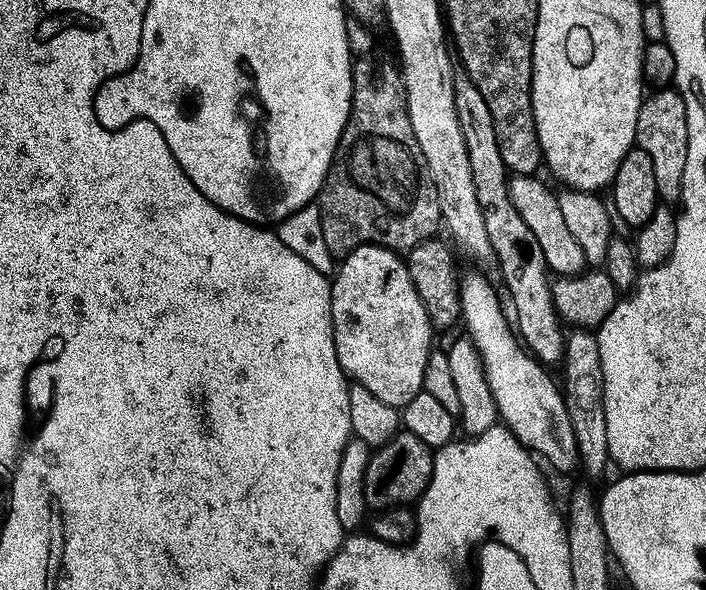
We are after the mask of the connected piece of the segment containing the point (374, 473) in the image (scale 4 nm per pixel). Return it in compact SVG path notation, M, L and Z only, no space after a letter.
M403 430L397 432L392 439L380 445L368 457L364 500L369 509L383 510L397 508L400 505L415 505L420 495L428 488L435 461L434 449L426 446L422 438L414 438L414 434Z

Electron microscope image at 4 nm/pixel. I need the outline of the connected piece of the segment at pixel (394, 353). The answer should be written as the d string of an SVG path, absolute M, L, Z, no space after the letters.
M363 244L339 261L330 283L334 350L338 354L338 362L344 375L349 381L366 386L366 390L370 390L374 398L394 406L397 410L403 409L404 404L414 398L414 394L422 391L426 358L434 348L434 329L426 314L426 306L422 306L422 298L418 298L418 290L414 290L407 263L389 248L377 244Z

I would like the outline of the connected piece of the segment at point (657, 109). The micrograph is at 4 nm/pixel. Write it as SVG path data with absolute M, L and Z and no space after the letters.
M663 87L649 91L638 110L635 147L646 150L654 162L654 182L658 182L658 194L665 205L672 206L680 199L682 174L686 174L686 150L688 149L688 123L684 95L675 87Z

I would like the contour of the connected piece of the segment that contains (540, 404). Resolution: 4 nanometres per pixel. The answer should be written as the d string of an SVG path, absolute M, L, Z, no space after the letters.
M465 275L461 279L462 324L468 327L467 339L472 341L484 359L486 382L490 382L490 394L494 394L494 402L500 411L499 419L503 427L509 428L518 442L535 453L545 465L553 464L560 472L576 472L581 467L578 441L574 436L570 414L567 413L561 385L555 384L548 373L551 371L522 346L502 300L501 304L486 277Z

